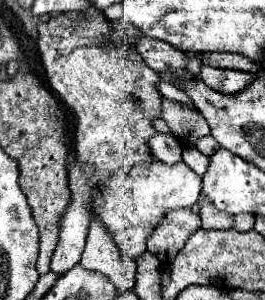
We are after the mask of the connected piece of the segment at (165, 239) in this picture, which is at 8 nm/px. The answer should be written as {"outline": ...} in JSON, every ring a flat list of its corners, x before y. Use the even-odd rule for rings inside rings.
{"outline":[[179,209,167,213,165,221,159,223,155,233,147,241,147,251,161,257,163,263,169,263,177,251,185,245,187,237,193,235,201,225,199,215,193,215,191,209]]}

